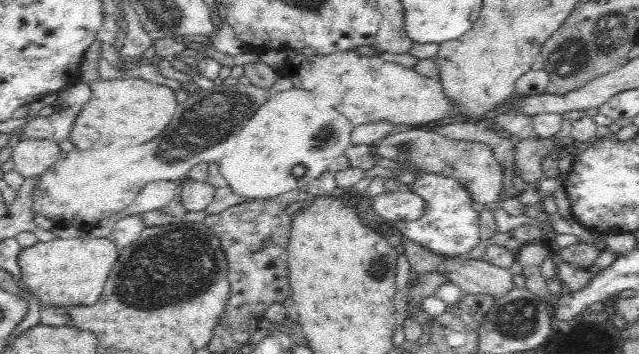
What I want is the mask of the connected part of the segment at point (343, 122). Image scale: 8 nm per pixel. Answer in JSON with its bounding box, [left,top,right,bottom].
[199,88,354,200]

